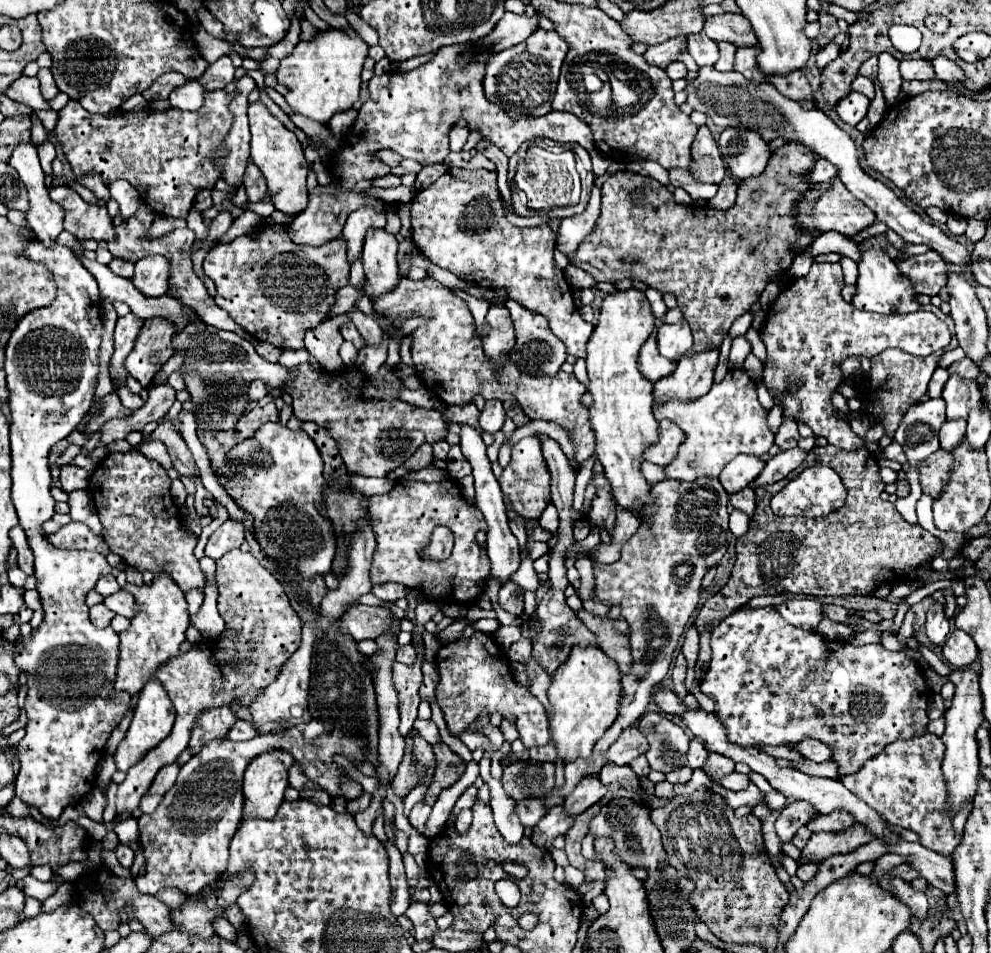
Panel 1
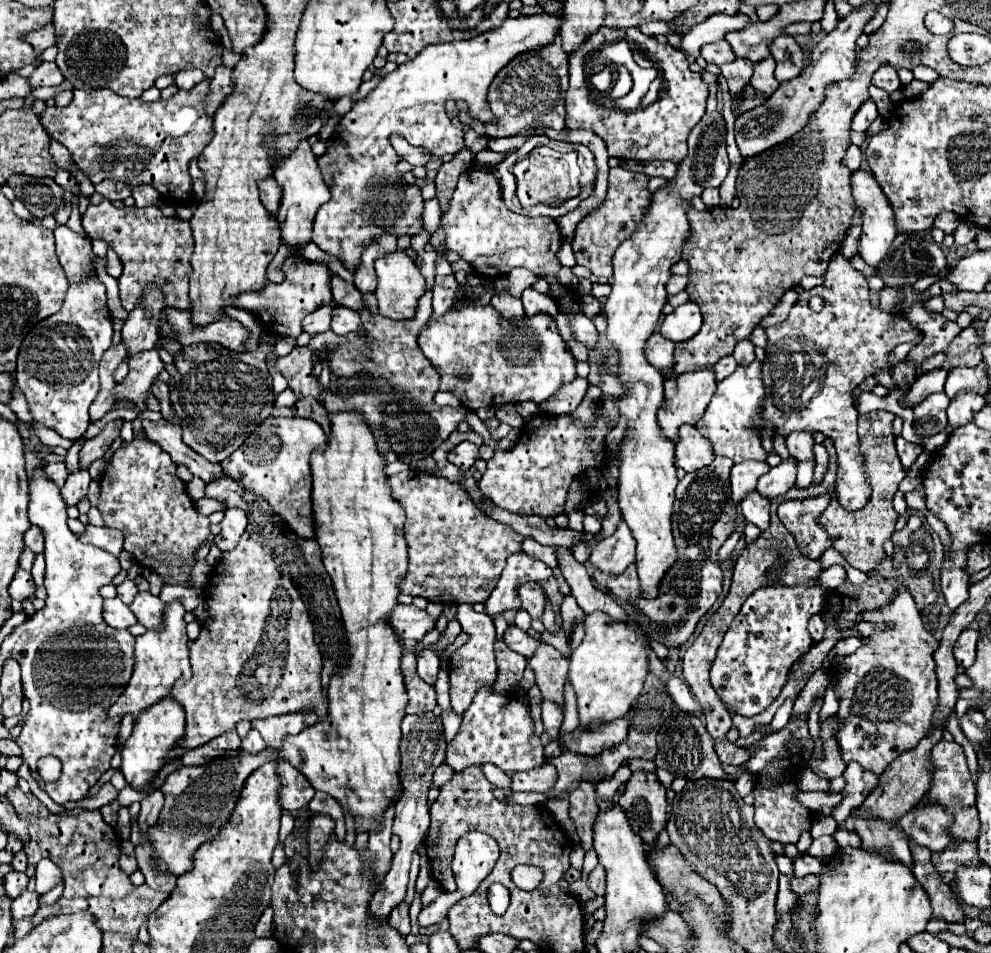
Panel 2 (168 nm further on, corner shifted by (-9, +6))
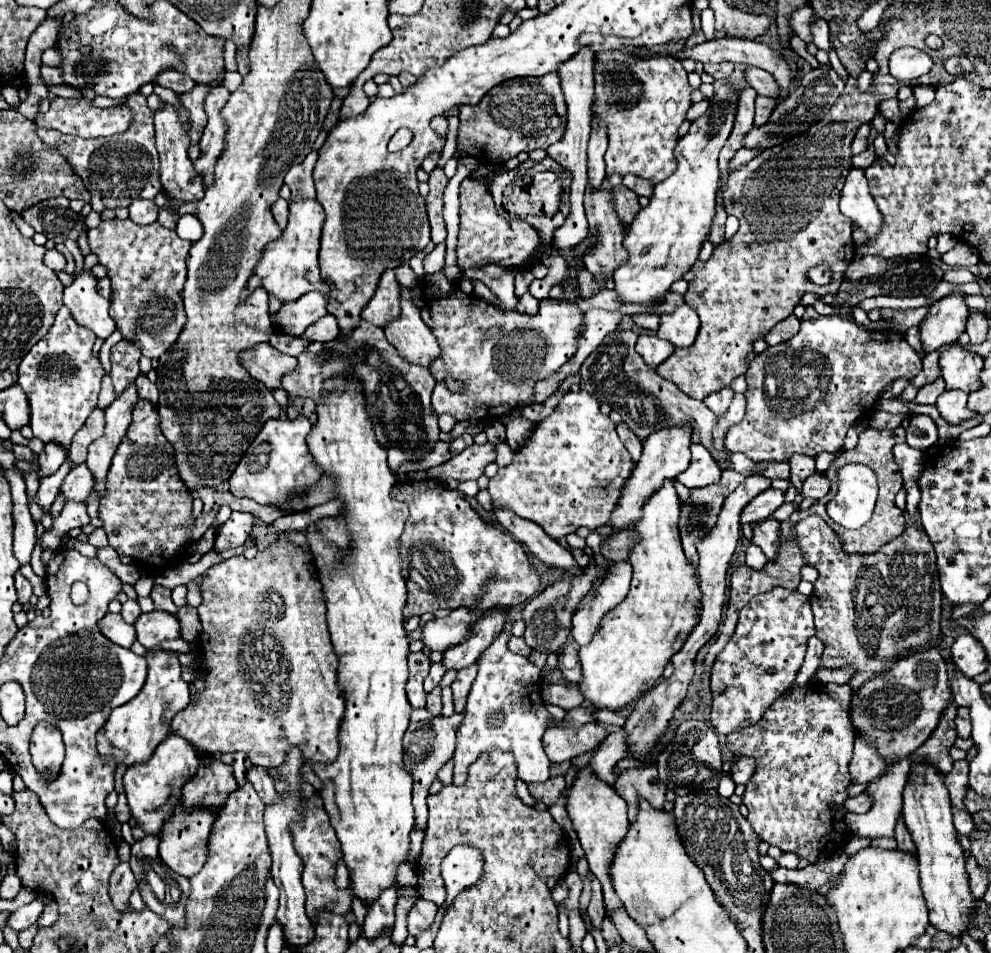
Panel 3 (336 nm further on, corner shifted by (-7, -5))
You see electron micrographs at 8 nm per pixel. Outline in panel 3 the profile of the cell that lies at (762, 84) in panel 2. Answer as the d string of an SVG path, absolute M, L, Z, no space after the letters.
M757 96L755 98L755 124L765 124L775 106L777 106L775 96Z

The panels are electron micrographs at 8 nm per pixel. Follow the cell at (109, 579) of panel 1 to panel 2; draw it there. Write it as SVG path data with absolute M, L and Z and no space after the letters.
M125 579L121 585L117 585L117 595L129 605L137 595L137 585L131 579Z

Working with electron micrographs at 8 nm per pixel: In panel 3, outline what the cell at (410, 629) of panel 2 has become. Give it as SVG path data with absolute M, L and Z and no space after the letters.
M457 608L453 610L449 616L445 618L435 618L431 622L427 622L421 628L423 634L423 644L429 650L445 650L453 644L459 644L461 640L465 640L469 636L469 626L477 620L479 616L471 614L465 608Z

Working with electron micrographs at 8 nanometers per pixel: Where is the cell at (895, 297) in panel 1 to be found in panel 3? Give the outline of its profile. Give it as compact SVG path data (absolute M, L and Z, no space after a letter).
M851 168L843 192L841 192L841 212L851 218L851 222L861 228L867 236L865 244L873 244L873 240L877 240L879 232L881 232L881 212L869 192L867 186L867 178L863 174L863 170Z

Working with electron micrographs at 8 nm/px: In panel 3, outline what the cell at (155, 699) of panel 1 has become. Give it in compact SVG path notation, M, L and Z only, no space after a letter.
M169 732L169 736L155 748L145 764L133 764L123 776L123 788L133 818L147 834L159 834L163 822L173 814L173 802L181 796L181 786L197 772L199 756L189 740Z

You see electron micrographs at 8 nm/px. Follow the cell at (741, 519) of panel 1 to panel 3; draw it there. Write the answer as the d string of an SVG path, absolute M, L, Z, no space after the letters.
M751 544L751 546L747 548L747 560L745 560L745 564L751 566L753 570L761 570L761 568L765 566L765 562L767 562L767 558L765 558L765 554L761 552L761 548L757 548L755 544Z

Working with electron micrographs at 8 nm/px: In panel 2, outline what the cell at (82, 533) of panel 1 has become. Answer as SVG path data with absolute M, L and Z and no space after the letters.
M87 525L85 533L79 537L83 543L91 543L99 549L105 549L111 555L119 555L123 551L123 533L109 527L93 527Z

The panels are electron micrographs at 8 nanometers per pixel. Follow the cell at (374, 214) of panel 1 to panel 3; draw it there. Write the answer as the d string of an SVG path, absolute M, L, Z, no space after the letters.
M385 270L381 274L381 280L377 284L377 290L369 304L363 308L361 318L375 324L385 326L389 320L395 320L401 312L399 308L399 282L395 278L393 270Z

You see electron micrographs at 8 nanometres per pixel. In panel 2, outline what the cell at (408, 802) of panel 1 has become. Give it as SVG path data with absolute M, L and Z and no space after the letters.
M447 709L441 713L441 719L443 719L443 727L445 727L445 737L447 737L447 743L455 737L455 733L459 731L459 723L461 723L461 715L457 715L453 709Z

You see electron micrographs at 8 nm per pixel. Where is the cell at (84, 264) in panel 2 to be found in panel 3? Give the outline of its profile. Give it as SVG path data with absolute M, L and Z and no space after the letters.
M81 270L73 276L73 282L65 286L65 306L79 324L85 324L105 340L115 330L115 322L109 316L111 302L97 292L97 278L91 270Z

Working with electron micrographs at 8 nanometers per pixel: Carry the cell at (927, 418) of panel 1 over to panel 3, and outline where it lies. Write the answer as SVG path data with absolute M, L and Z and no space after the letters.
M913 416L907 428L907 444L925 452L937 442L937 426L929 416Z

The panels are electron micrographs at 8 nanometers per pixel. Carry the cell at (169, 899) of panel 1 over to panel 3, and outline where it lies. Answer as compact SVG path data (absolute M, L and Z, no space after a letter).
M147 834L143 840L135 842L131 846L131 870L137 878L139 892L143 896L143 902L147 908L151 908L155 914L165 918L169 924L183 924L183 914L185 914L185 902L189 896L189 878L173 872L163 864L157 852L159 846L159 836L157 834Z

